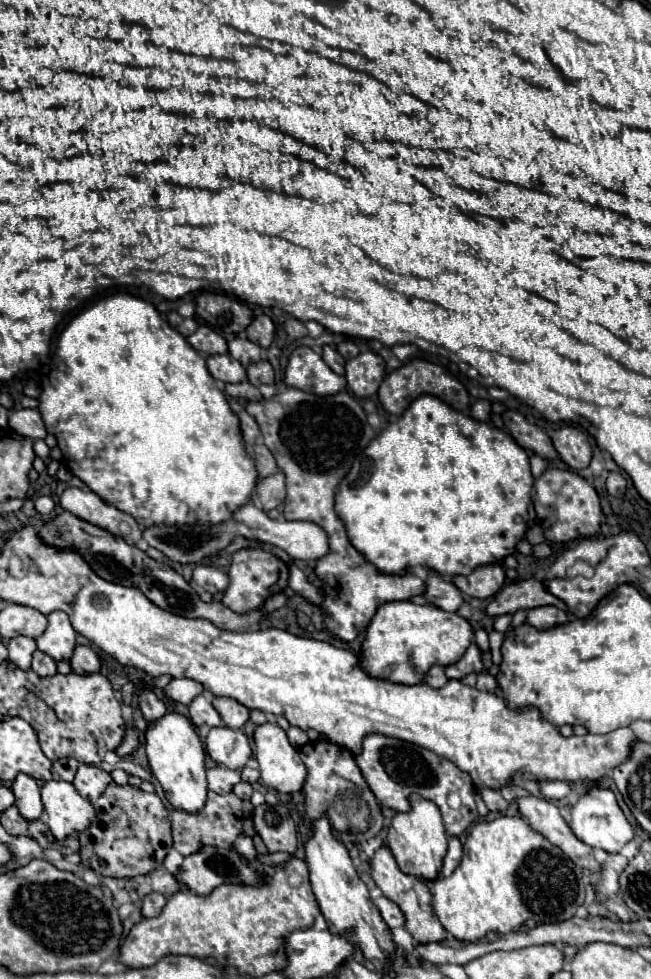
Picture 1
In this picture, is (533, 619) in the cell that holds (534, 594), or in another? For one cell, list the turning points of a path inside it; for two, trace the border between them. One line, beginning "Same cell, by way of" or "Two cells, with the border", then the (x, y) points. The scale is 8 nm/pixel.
Two cells, with the border (527, 612), (529, 610), (535, 609), (536, 607), (543, 606), (554, 606), (558, 609), (561, 609), (562, 611), (568, 612)

